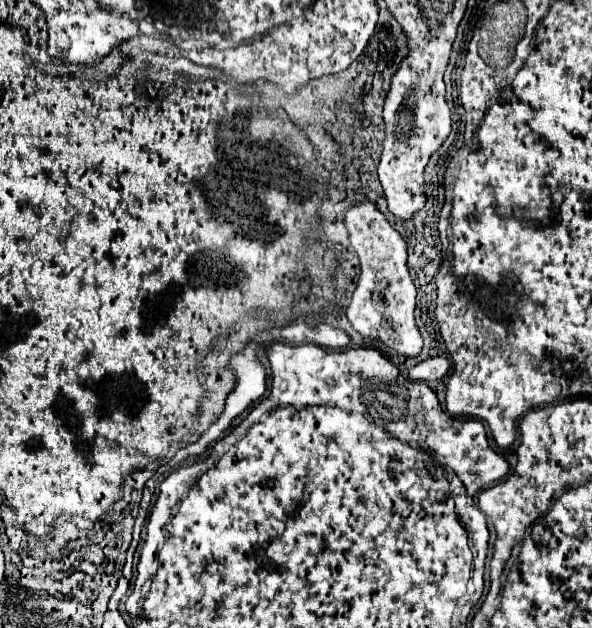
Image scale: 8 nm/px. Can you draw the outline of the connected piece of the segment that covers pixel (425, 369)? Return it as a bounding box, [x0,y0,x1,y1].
[410,357,450,381]

